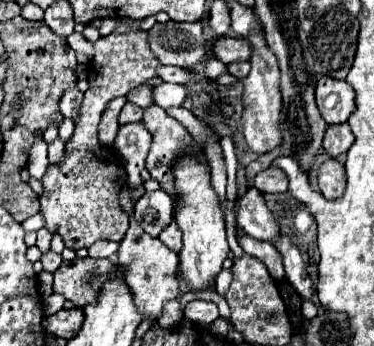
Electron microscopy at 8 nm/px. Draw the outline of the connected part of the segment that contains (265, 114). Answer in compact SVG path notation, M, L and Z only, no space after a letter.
M251 33L249 43L253 47L253 55L249 59L251 73L243 79L243 135L247 145L255 153L267 153L281 143L281 129L279 129L279 111L281 111L281 93L279 93L279 69L273 51L267 47L263 33Z

